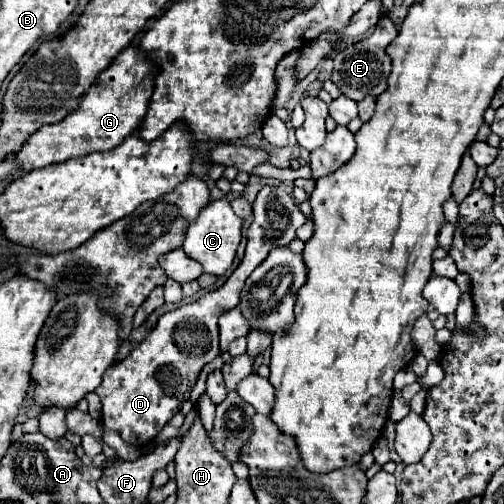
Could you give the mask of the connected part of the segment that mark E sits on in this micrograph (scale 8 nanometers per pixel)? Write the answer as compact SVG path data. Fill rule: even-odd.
M381 17L381 21L377 23L375 31L369 37L337 51L331 81L343 91L343 95L347 95L355 101L361 101L365 95L377 97L379 93L383 93L387 89L387 77L391 73L391 57L387 55L385 49L395 37L397 37L397 29L395 29L393 21L389 17Z

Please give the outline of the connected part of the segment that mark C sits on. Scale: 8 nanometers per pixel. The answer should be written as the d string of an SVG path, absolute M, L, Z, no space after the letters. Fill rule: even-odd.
M225 197L219 201L211 201L201 211L201 217L197 217L197 221L193 221L193 225L189 225L187 239L183 243L183 251L189 257L193 257L195 261L199 261L203 271L213 273L213 275L223 275L235 259L235 251L241 241L241 225L243 225L241 217L237 217L233 213L233 209Z

